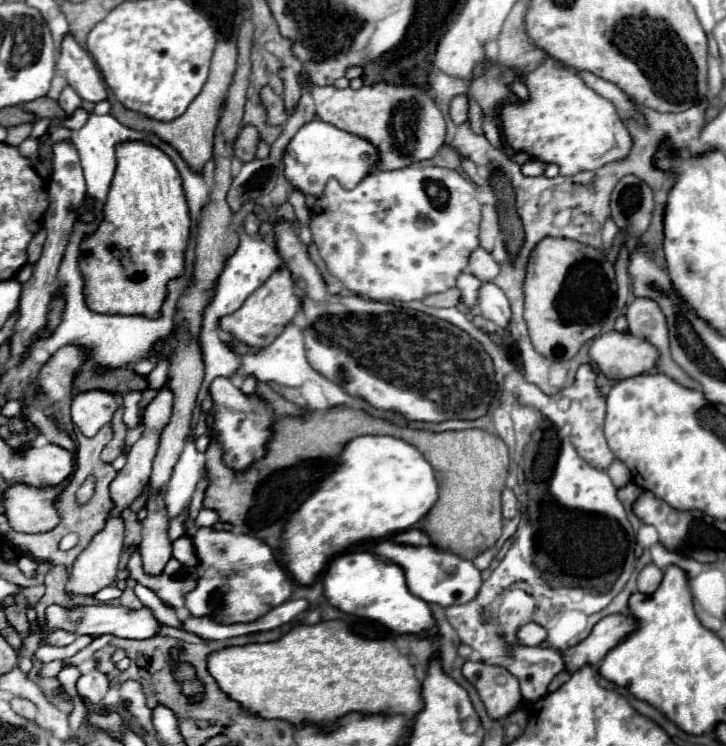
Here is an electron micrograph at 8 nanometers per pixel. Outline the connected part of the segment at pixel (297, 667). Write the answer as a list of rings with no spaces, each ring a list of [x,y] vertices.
[[[353,618],[353,620],[325,620],[319,624],[295,624],[287,634],[283,634],[279,640],[275,642],[265,642],[265,644],[245,644],[245,646],[227,646],[223,650],[211,652],[207,656],[207,670],[209,674],[215,678],[219,690],[223,694],[227,694],[231,700],[239,702],[247,712],[257,714],[261,718],[281,718],[287,720],[295,726],[301,726],[301,722],[315,722],[315,724],[323,724],[325,728],[331,728],[339,716],[357,710],[357,712],[389,712],[389,714],[405,714],[409,720],[413,720],[417,716],[417,712],[423,706],[421,700],[421,682],[415,676],[415,668],[409,664],[407,656],[403,656],[395,644],[393,644],[393,634],[379,622],[371,622],[371,620],[363,620],[363,618]]]

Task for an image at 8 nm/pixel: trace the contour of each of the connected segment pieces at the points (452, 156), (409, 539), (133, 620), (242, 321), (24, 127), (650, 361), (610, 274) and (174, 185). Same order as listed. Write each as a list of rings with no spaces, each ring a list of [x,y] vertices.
[[[443,146],[435,158],[431,158],[431,160],[427,160],[427,162],[423,162],[423,164],[427,164],[427,166],[451,168],[451,170],[457,170],[459,174],[463,174],[463,168],[461,168],[461,162],[459,162],[457,154],[455,154],[455,152],[451,152],[447,146]]]
[[[411,528],[411,530],[405,530],[405,532],[393,534],[391,540],[399,542],[399,544],[411,544],[411,546],[429,546],[431,544],[431,538],[419,528]]]
[[[97,604],[97,606],[77,606],[77,608],[63,608],[63,606],[47,606],[45,610],[45,628],[49,632],[53,630],[67,630],[77,634],[89,634],[89,636],[103,636],[111,634],[117,638],[129,638],[129,640],[145,640],[153,638],[161,630],[161,622],[153,616],[149,608],[123,608],[123,606],[109,606],[109,604]]]
[[[281,266],[279,270],[275,270],[275,274],[271,274],[271,278],[263,286],[259,286],[259,290],[255,290],[255,294],[247,298],[247,302],[239,310],[223,316],[219,320],[219,328],[251,348],[263,348],[269,346],[283,332],[283,328],[293,320],[297,308],[299,298],[295,296],[295,282],[291,280],[289,270]]]
[[[25,122],[25,124],[19,124],[19,126],[9,128],[9,134],[7,134],[7,144],[11,144],[11,146],[19,146],[25,138],[29,138],[33,124],[35,124],[35,122]]]
[[[605,332],[589,346],[589,358],[607,380],[625,380],[649,372],[657,362],[657,350],[629,332]]]
[[[543,238],[527,262],[523,282],[523,318],[533,348],[549,360],[571,360],[577,350],[601,332],[601,324],[617,300],[615,270],[609,258],[569,238]]]
[[[129,140],[117,144],[117,168],[103,206],[103,220],[97,230],[83,238],[79,268],[85,280],[85,302],[99,314],[125,314],[161,318],[161,306],[167,298],[167,282],[181,278],[185,272],[185,250],[189,244],[191,218],[183,194],[181,178],[171,158],[153,144]]]

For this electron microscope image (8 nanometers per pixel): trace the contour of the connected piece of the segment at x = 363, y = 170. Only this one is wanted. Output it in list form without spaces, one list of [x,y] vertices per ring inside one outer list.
[[[311,120],[297,130],[289,146],[285,148],[283,174],[289,180],[289,184],[301,194],[321,198],[325,184],[331,178],[335,178],[343,188],[355,188],[373,170],[375,162],[377,162],[377,148],[365,138],[339,130],[337,126],[331,126],[329,122]]]

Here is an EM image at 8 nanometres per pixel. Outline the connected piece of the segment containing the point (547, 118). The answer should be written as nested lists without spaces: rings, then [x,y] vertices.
[[[543,64],[527,74],[525,86],[529,90],[527,100],[507,102],[499,110],[503,138],[513,150],[527,152],[545,164],[557,164],[561,176],[597,170],[629,154],[631,136],[615,104],[585,86],[573,70]]]

